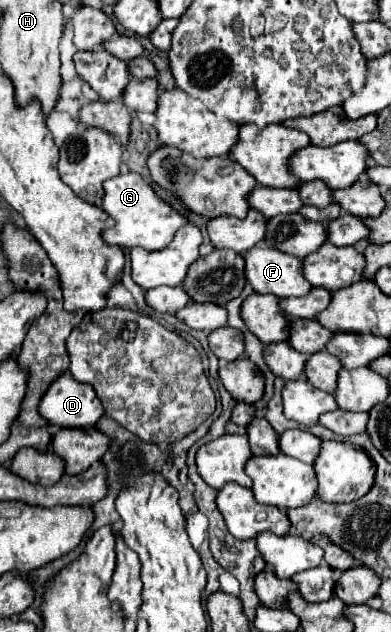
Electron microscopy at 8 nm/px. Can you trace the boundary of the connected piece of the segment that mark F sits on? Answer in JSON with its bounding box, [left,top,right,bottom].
[244,246,312,298]

